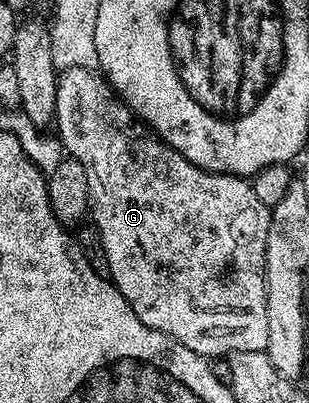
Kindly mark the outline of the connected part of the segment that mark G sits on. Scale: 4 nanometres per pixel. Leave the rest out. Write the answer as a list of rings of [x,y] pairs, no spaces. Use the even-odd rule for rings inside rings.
[[[68,67],[58,76],[56,89],[57,138],[60,140],[65,154],[84,165],[84,173],[88,173],[88,193],[90,194],[90,210],[95,226],[102,223],[100,237],[106,235],[103,245],[107,254],[109,280],[118,279],[114,288],[119,293],[126,291],[130,295],[128,305],[134,303],[132,313],[136,317],[142,315],[140,321],[152,330],[172,337],[180,345],[192,349],[192,353],[203,357],[229,357],[234,351],[265,351],[268,345],[268,297],[266,296],[266,274],[264,273],[264,249],[266,248],[266,230],[270,224],[270,208],[256,197],[251,180],[240,175],[221,175],[215,171],[205,171],[192,161],[188,161],[179,151],[163,143],[145,123],[114,94],[114,88],[106,82],[97,70],[89,67]]]

